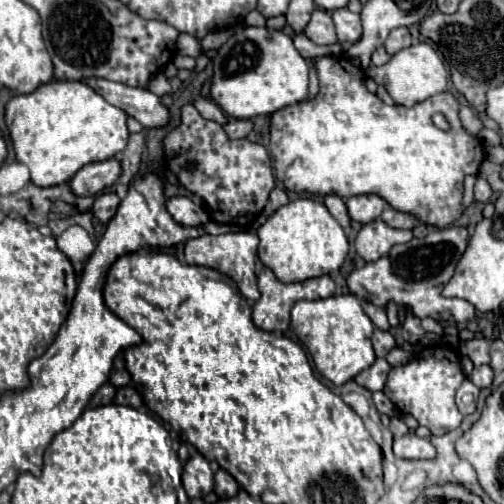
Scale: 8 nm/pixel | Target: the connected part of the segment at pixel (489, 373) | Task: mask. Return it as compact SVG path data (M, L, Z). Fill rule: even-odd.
M479 366L479 368L475 368L473 374L471 374L471 382L477 388L489 388L491 382L493 382L493 370L491 370L491 366Z

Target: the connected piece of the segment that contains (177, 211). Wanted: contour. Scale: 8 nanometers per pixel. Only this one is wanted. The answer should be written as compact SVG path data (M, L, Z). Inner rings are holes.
M173 196L165 202L165 206L167 206L167 212L171 214L171 218L185 226L197 226L197 224L203 224L209 220L207 212L203 212L201 206L197 206L193 200L189 200L185 196Z

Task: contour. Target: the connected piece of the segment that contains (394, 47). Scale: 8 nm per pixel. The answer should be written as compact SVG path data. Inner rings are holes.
M395 28L395 30L389 34L389 38L385 40L385 50L387 50L389 56L397 54L399 50L403 50L403 48L407 48L407 46L411 46L411 34L409 34L407 28Z

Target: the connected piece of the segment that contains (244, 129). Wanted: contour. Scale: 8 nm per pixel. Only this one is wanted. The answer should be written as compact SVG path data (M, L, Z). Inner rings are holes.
M229 120L225 126L227 136L231 138L247 138L247 134L253 130L253 122L251 120Z

